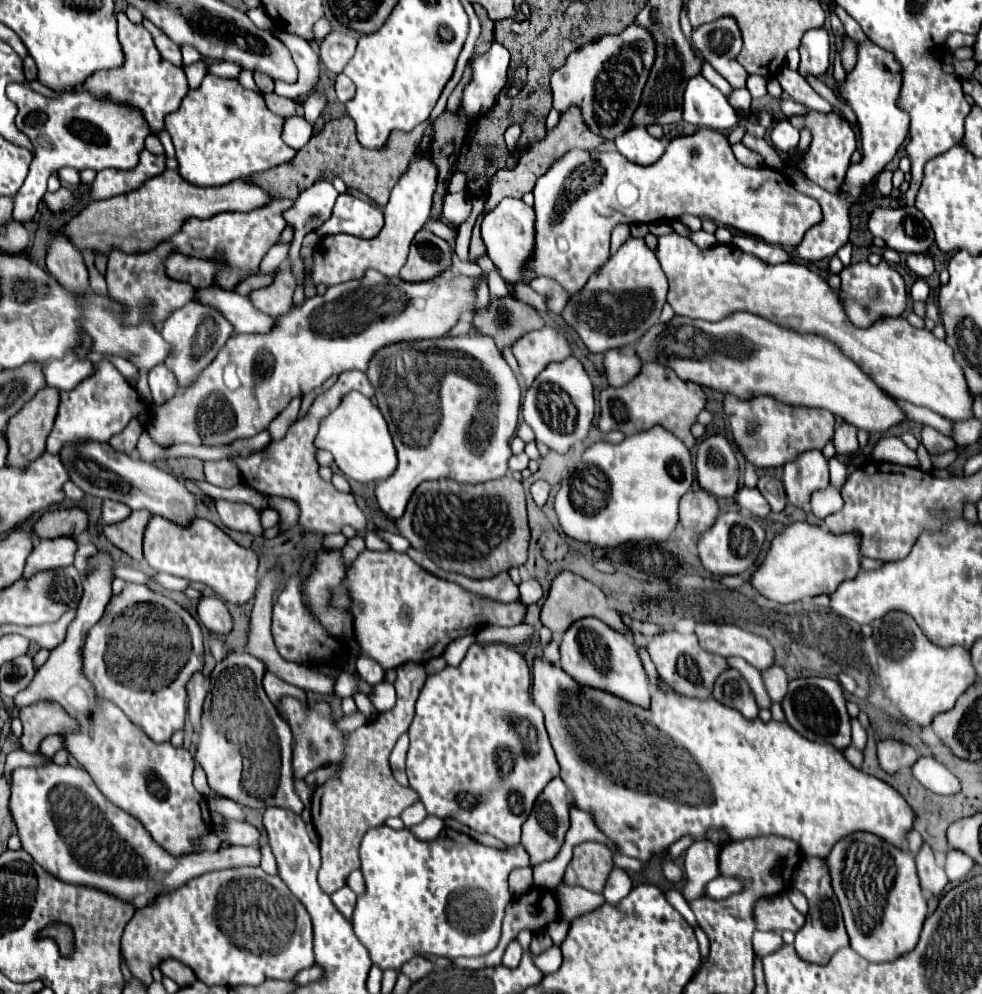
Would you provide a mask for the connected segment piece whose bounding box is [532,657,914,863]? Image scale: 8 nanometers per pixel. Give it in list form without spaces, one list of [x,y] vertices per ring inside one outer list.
[[[536,657],[532,669],[534,669],[532,699],[540,707],[540,711],[544,713],[546,731],[550,735],[550,743],[552,743],[552,747],[556,751],[556,759],[560,763],[560,777],[570,789],[572,803],[574,803],[576,809],[586,811],[586,813],[592,815],[594,825],[616,845],[616,851],[622,853],[622,855],[636,857],[636,859],[646,863],[654,855],[668,849],[668,845],[682,839],[684,835],[690,835],[694,841],[706,841],[706,835],[708,835],[710,829],[714,829],[714,831],[724,829],[728,839],[732,839],[732,841],[756,839],[756,837],[766,837],[766,835],[788,837],[788,839],[796,841],[802,847],[804,857],[826,857],[830,853],[830,849],[834,847],[834,843],[840,841],[842,837],[846,837],[846,833],[852,833],[854,829],[866,829],[870,833],[880,833],[880,837],[886,837],[886,841],[890,841],[892,845],[898,845],[898,847],[906,849],[906,831],[912,829],[914,813],[910,813],[910,807],[906,805],[906,801],[902,801],[900,793],[894,787],[886,785],[884,781],[880,781],[876,777],[870,777],[864,771],[852,767],[844,759],[842,751],[836,749],[834,745],[808,741],[806,737],[796,733],[786,721],[784,723],[778,723],[778,721],[764,723],[762,719],[746,719],[740,711],[718,703],[714,697],[708,697],[708,699],[684,697],[684,695],[680,695],[674,689],[664,687],[664,685],[660,685],[652,691],[650,707],[642,709],[642,707],[630,705],[628,701],[624,701],[624,699],[620,699],[612,693],[606,693],[602,689],[578,685],[566,671],[562,671],[560,665],[548,663],[544,657]]]

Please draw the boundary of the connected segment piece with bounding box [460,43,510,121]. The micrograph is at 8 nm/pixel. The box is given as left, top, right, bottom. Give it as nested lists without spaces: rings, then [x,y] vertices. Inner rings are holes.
[[[494,43],[490,51],[472,63],[474,79],[464,89],[462,103],[460,103],[460,115],[466,121],[472,121],[476,115],[486,113],[500,93],[500,89],[506,85],[506,71],[510,63],[510,53],[504,45]]]

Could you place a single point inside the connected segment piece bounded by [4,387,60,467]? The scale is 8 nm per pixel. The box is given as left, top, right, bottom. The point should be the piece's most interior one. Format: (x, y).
(27, 431)

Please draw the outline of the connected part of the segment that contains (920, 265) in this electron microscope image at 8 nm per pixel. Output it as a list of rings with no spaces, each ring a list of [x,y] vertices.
[[[908,255],[908,267],[918,275],[918,277],[930,277],[934,273],[934,261],[926,255]]]

